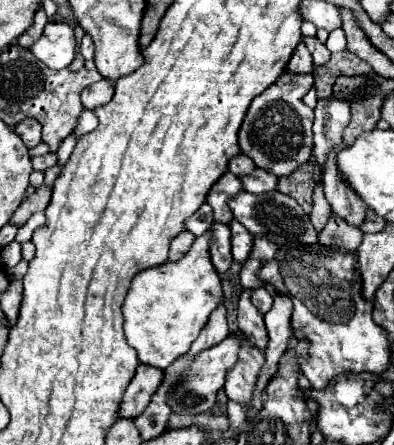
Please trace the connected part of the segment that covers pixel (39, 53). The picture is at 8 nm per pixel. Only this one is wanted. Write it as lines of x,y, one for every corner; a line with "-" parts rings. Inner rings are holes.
48,22
30,52
52,70
66,68
76,56
74,30
66,22

